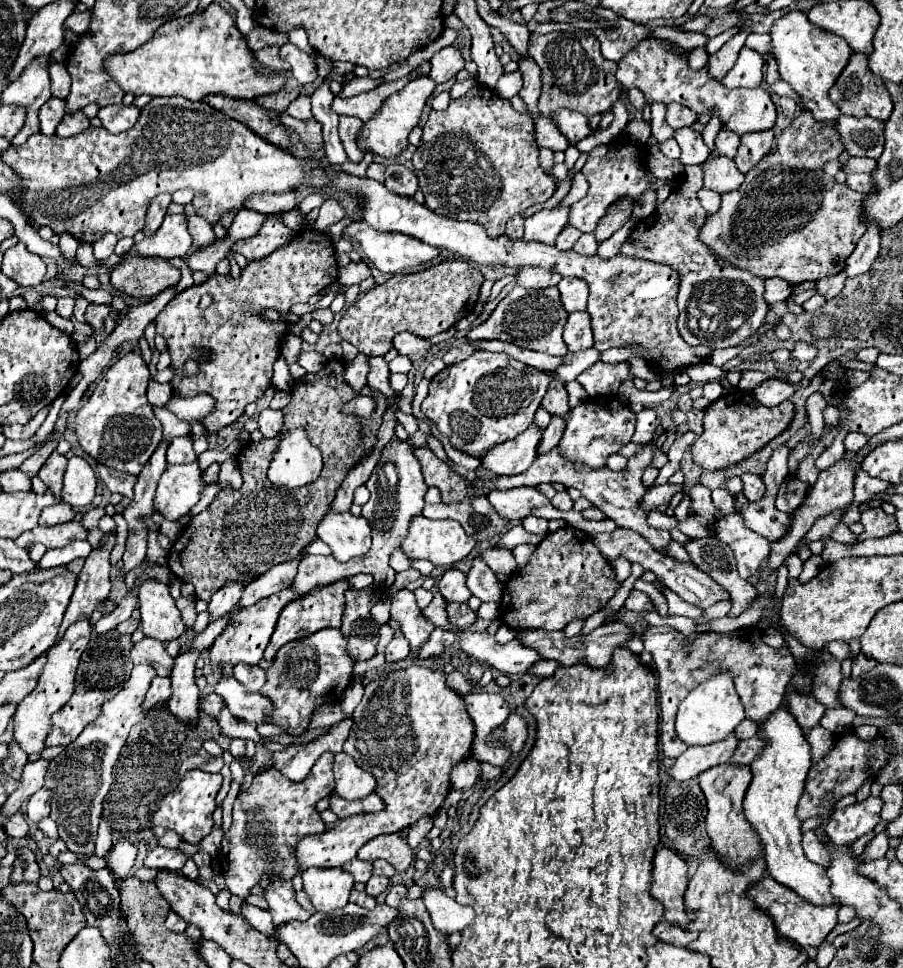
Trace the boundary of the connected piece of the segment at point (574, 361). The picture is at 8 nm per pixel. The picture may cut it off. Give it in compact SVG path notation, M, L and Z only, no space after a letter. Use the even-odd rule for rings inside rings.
M594 347L586 349L586 351L580 351L580 353L568 353L564 363L556 369L556 373L562 381L574 381L580 375L580 371L588 369L598 359L600 359L600 351L594 349Z

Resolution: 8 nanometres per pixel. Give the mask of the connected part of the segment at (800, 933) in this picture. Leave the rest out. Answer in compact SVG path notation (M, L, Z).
M764 877L758 883L754 883L750 887L750 897L754 899L754 903L768 911L768 915L774 919L778 935L794 941L798 947L818 947L820 943L826 941L828 933L838 925L838 911L840 911L840 903L834 905L812 905L810 901L804 901L798 893L794 893L792 889L788 889L786 885L778 885L772 877Z

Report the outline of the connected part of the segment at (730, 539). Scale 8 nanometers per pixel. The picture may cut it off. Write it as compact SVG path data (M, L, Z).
M738 513L724 515L720 521L716 521L714 535L732 547L742 579L752 577L760 569L764 559L768 559L770 543L764 541L764 537L760 537L758 533L752 533L752 529L744 525Z

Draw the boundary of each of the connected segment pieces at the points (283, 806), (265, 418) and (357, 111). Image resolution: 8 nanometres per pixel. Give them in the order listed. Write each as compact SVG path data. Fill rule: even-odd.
M324 753L314 763L310 775L300 783L294 783L274 767L268 767L266 771L254 775L254 781L248 791L236 797L232 827L224 833L220 849L222 873L232 895L246 899L250 889L264 873L274 873L288 881L298 873L294 855L290 853L296 841L304 835L326 831L326 825L316 811L316 803L334 789L332 757L332 753Z
M264 409L258 415L258 429L262 431L264 437L276 437L278 431L282 429L282 411L272 411L272 409Z
M412 73L412 75L406 75L398 81L392 81L392 83L382 83L378 85L376 89L372 91L366 91L366 93L360 93L356 97L350 97L350 99L340 99L336 97L334 103L332 103L332 111L336 111L338 115L354 115L362 121L370 121L374 115L376 115L376 109L380 109L380 105L396 91L402 89L402 85L408 81L408 79L414 79L418 77L418 73Z

